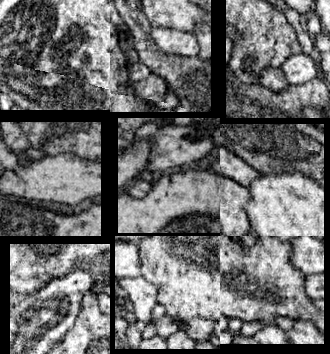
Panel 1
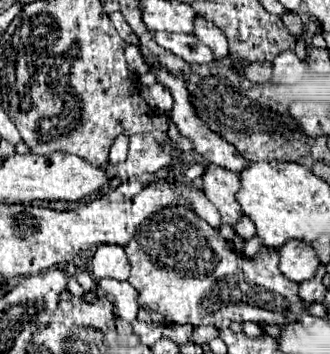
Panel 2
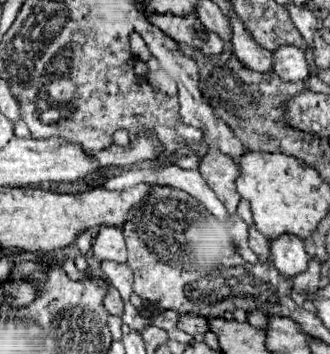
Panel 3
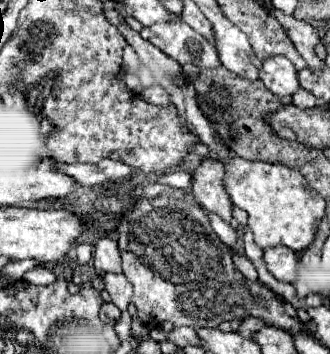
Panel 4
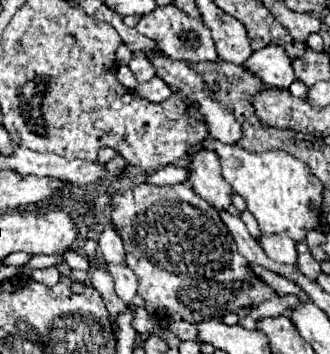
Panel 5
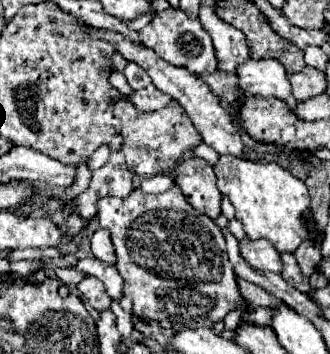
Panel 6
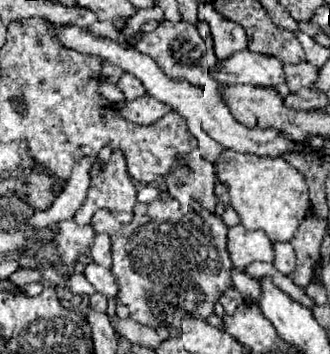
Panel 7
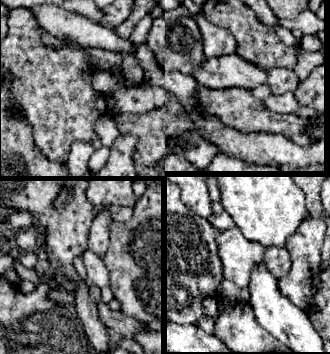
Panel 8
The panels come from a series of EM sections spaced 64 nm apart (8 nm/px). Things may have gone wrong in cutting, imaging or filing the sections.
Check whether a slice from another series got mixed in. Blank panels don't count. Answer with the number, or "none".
none

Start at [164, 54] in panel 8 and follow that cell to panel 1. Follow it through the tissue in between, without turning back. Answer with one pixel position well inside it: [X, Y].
[178, 43]

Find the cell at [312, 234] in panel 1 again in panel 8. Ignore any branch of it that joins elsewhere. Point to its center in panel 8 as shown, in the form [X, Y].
[267, 207]

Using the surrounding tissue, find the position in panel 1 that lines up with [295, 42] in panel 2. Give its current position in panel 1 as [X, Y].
[299, 46]

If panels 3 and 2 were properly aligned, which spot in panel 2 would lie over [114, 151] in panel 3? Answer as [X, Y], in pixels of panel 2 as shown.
[109, 167]

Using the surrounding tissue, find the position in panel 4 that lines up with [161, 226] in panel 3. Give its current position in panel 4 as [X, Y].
[160, 240]

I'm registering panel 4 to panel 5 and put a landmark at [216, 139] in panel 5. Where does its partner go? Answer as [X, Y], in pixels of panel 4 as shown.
[214, 148]

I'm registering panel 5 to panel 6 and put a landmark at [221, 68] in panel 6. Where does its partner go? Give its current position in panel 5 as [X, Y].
[220, 59]

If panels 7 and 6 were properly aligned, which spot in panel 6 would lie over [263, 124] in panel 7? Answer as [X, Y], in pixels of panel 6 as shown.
[262, 133]

